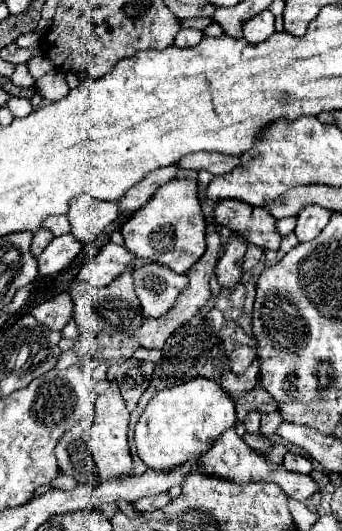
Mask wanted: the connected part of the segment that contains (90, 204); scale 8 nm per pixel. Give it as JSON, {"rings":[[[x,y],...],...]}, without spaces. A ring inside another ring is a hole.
{"rings":[[[78,195],[70,203],[70,225],[72,235],[82,243],[94,241],[114,219],[118,217],[118,203],[98,201],[90,195]]]}

